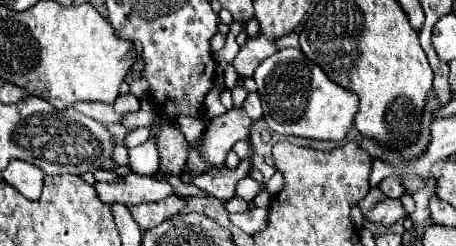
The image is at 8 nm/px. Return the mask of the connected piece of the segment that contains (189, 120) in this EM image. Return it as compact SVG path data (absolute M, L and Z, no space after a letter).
M183 116L179 117L175 123L178 127L181 127L181 129L185 129L185 139L189 141L189 145L191 145L193 149L199 149L199 147L195 147L195 145L197 145L197 141L199 141L199 137L203 135L203 121L201 121L201 119Z

